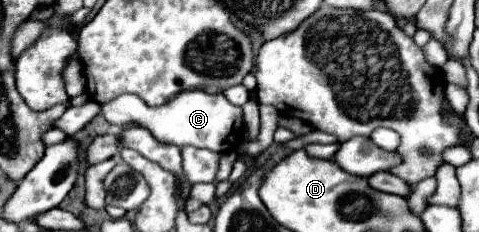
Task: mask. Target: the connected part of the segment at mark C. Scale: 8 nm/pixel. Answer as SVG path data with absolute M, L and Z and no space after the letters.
M184 91L170 99L168 103L160 107L148 107L140 97L136 95L120 95L112 99L110 103L100 105L102 115L108 123L126 127L126 125L140 125L148 129L160 143L176 145L176 147L200 147L210 149L218 153L232 151L238 143L240 131L244 129L242 123L242 107L232 105L224 95L210 95L204 91Z

